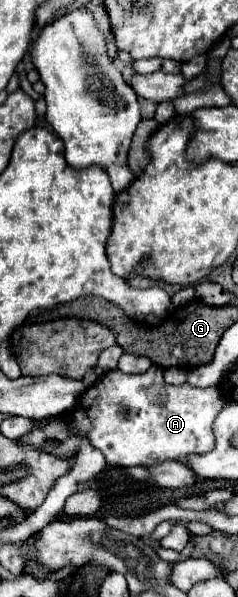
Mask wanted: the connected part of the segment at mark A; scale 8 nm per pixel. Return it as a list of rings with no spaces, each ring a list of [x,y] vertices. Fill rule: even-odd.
[[[152,365],[146,373],[126,374],[122,371],[108,371],[100,381],[96,381],[92,387],[86,389],[78,405],[70,411],[70,421],[74,423],[74,435],[68,431],[60,431],[60,423],[50,423],[44,429],[36,429],[24,437],[20,437],[22,443],[30,443],[36,447],[42,447],[48,439],[58,441],[58,449],[52,449],[58,457],[75,458],[80,448],[81,437],[88,437],[90,443],[100,449],[110,465],[116,467],[134,467],[134,465],[156,465],[166,459],[182,459],[190,453],[206,453],[214,447],[214,437],[212,437],[212,423],[214,417],[218,415],[218,409],[222,409],[222,393],[218,387],[190,387],[190,385],[168,385],[162,379],[162,367]],[[120,407],[128,407],[130,415],[124,417],[120,413]]]

